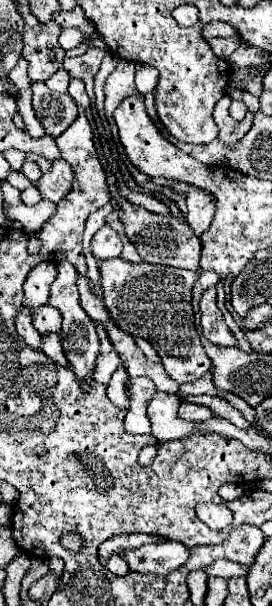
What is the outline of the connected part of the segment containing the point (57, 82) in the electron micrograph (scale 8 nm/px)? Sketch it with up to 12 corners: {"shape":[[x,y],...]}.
{"shape":[[64,68],[46,82],[56,92],[66,92],[70,74]]}

